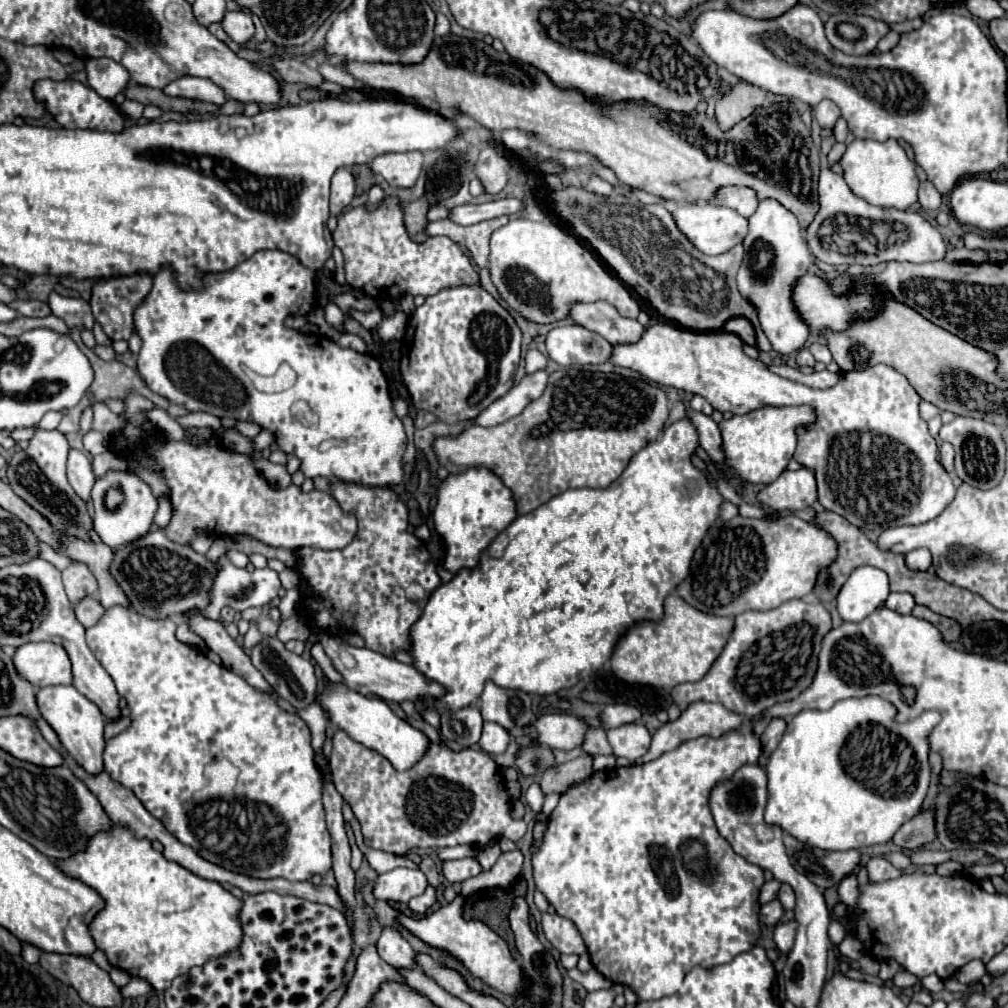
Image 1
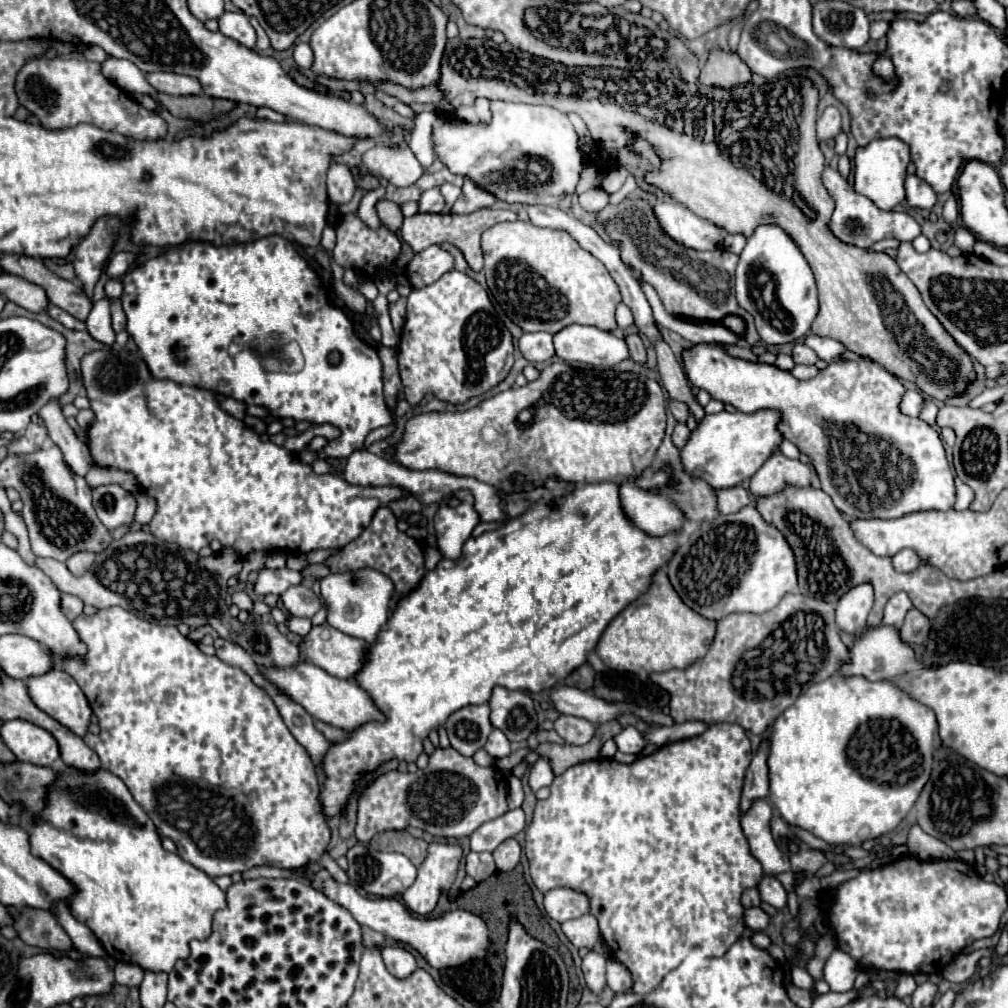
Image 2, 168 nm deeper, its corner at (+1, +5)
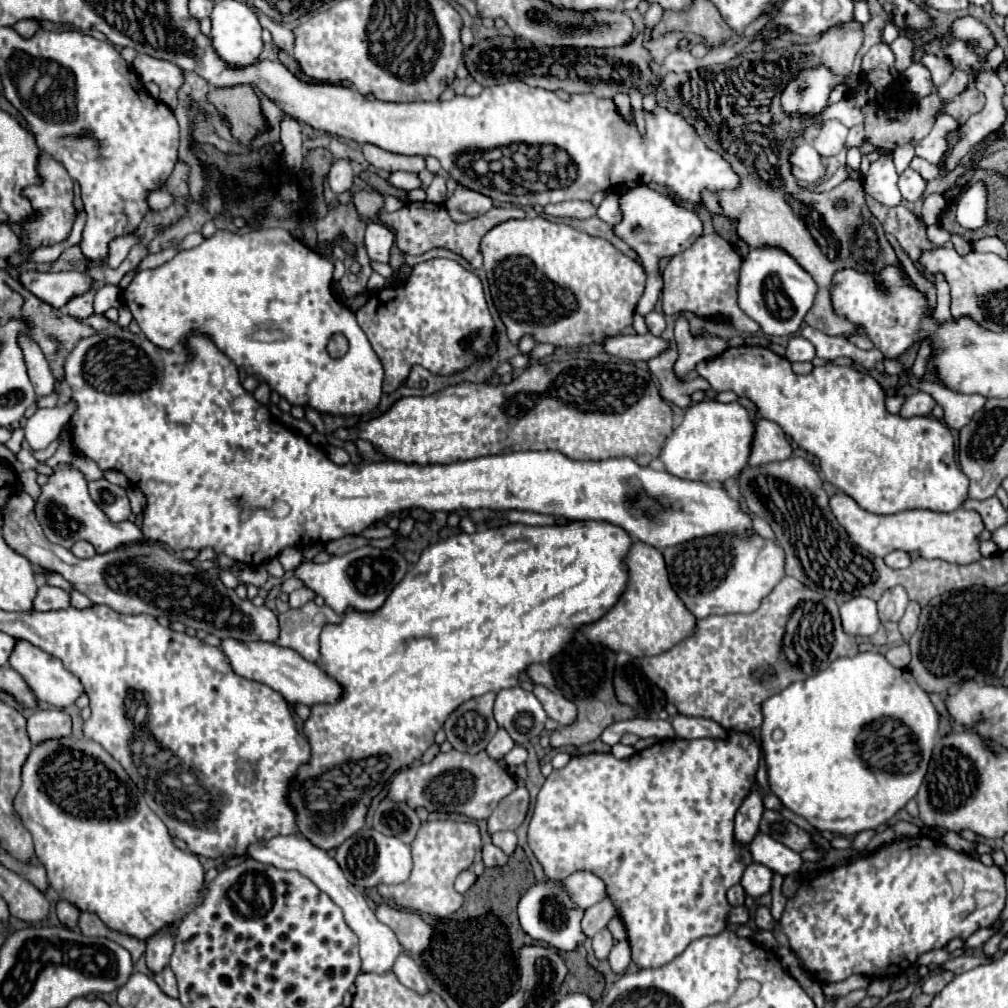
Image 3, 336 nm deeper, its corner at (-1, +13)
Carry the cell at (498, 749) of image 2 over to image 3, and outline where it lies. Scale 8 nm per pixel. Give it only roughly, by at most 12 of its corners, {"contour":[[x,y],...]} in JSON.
{"contour":[[498,729],[486,753],[492,759],[502,757],[514,747],[512,737]]}

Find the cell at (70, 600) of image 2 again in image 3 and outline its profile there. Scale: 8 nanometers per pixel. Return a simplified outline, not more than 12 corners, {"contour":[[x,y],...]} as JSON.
{"contour":[[40,585],[34,609],[70,607],[70,591]]}

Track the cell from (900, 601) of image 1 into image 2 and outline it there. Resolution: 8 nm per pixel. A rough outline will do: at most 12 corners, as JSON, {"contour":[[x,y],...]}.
{"contour":[[906,593],[888,599],[882,625],[900,627],[912,601]]}

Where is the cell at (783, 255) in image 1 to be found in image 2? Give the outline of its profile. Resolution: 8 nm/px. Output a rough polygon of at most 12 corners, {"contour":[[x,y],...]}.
{"contour":[[760,225],[736,299],[770,345],[818,313],[810,265],[778,225]]}

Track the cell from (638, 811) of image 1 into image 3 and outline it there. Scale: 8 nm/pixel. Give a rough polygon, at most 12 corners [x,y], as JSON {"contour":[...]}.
{"contour":[[758,743],[574,755],[528,845],[656,969],[728,927]]}

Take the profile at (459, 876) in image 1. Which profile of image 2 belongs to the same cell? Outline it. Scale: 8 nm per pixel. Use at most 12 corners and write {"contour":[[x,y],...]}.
{"contour":[[470,853],[466,873],[476,881],[496,871],[492,853]]}

